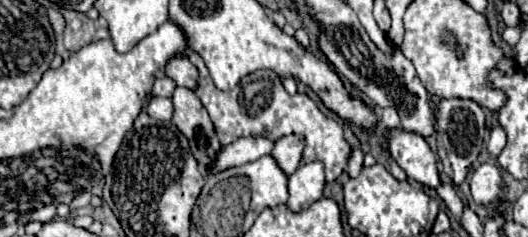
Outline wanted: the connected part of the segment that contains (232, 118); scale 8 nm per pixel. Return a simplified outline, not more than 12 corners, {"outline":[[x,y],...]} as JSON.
{"outline":[[197,52],[195,94],[221,144],[261,134],[305,138],[301,164],[345,172],[343,126],[273,70],[215,88]]}

